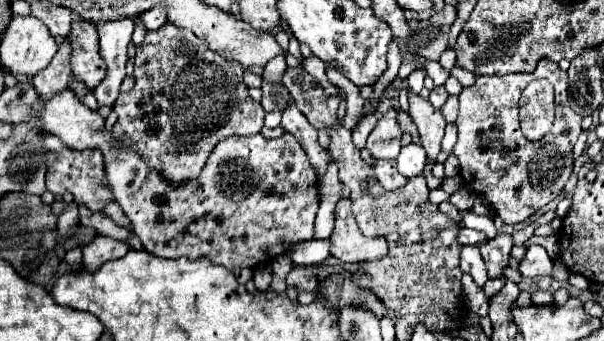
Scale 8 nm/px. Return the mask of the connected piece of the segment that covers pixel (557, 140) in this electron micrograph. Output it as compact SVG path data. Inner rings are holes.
M539 61L539 67L531 75L477 77L475 85L463 87L459 93L459 117L455 125L459 139L453 147L453 155L459 159L461 177L471 191L487 197L505 223L521 223L551 203L563 191L573 171L573 145L581 133L581 115L569 107L567 73L553 61ZM537 77L547 77L555 87L555 119L551 131L541 137L541 141L529 141L519 129L517 99L529 81Z

